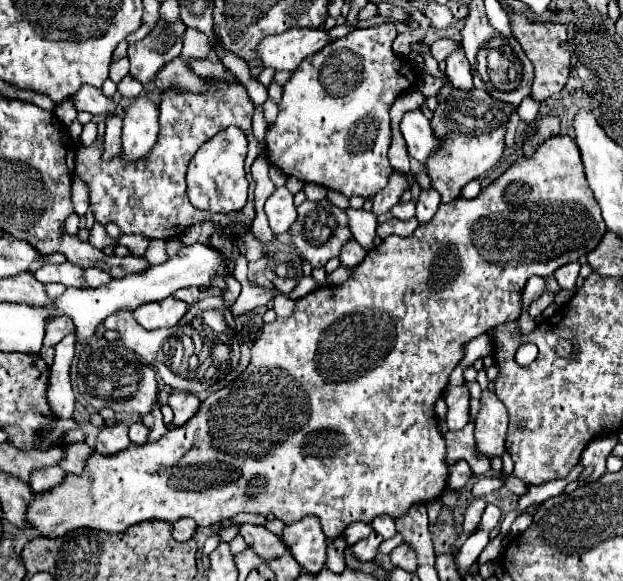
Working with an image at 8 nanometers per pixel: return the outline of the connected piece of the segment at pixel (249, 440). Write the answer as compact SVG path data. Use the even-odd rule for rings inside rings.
M571 136L549 138L535 150L533 156L519 158L507 172L503 172L495 182L491 182L477 198L473 200L457 198L449 204L441 204L433 220L417 226L417 230L411 236L385 238L381 246L367 252L363 264L355 268L353 276L347 282L339 286L317 288L315 292L309 292L307 296L297 300L293 316L277 318L275 322L263 326L259 338L255 340L251 348L251 364L241 372L241 376L233 382L233 386L225 386L209 394L207 400L201 402L199 412L187 424L183 424L181 428L169 430L157 442L149 442L143 446L129 446L127 450L113 456L101 456L95 452L87 460L87 468L83 474L79 476L67 474L61 486L57 486L55 490L37 494L33 498L33 502L27 508L27 522L35 530L39 530L43 536L61 538L67 532L79 530L79 528L91 528L91 530L101 530L111 534L123 532L125 528L145 520L175 522L179 518L193 518L197 526L213 526L241 512L253 512L263 516L273 514L285 524L293 524L307 514L317 514L321 518L321 526L327 538L335 538L335 536L341 536L341 532L353 522L369 524L373 518L381 514L397 518L415 504L429 504L437 500L447 488L449 464L445 460L447 448L445 448L443 434L439 432L437 416L433 420L433 412L435 412L433 402L437 402L443 390L447 388L449 374L453 372L455 364L463 356L463 346L469 340L485 334L489 328L495 328L505 322L515 322L521 314L521 292L525 288L525 282L533 274L553 276L553 272L565 266L567 262L575 262L581 256L587 256L591 250L597 248L605 232L607 232L607 226L603 224L603 216L599 212L597 200L591 196L591 188L583 172L583 162L579 160L579 146L575 144Z

